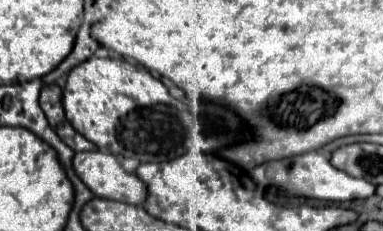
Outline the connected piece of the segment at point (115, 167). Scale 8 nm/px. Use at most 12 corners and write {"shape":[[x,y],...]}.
{"shape":[[108,151],[72,167],[102,199],[142,205],[144,185]]}

